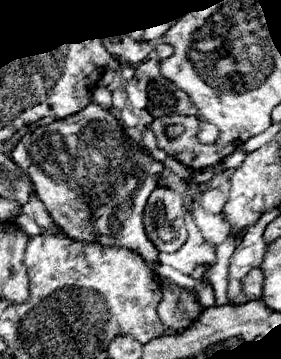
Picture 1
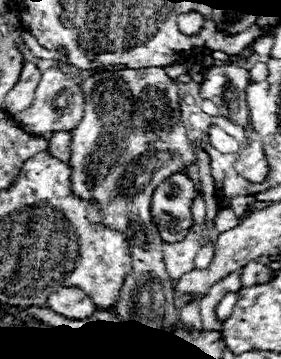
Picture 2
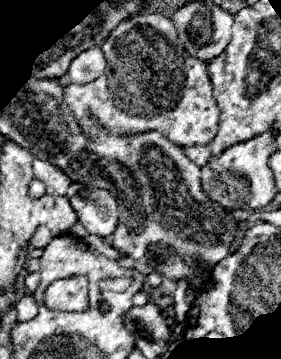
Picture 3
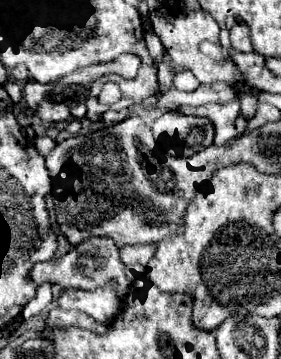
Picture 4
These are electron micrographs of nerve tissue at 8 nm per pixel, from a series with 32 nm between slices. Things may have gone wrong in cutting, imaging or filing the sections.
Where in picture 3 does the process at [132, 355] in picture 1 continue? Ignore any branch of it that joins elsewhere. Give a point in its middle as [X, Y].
[87, 66]

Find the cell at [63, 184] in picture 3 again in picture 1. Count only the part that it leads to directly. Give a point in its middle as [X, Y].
[194, 252]

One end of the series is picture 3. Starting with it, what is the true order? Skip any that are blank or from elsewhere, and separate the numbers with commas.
3, 2, 4, 1

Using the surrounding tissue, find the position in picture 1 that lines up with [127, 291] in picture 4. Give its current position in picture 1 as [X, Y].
[7, 223]

